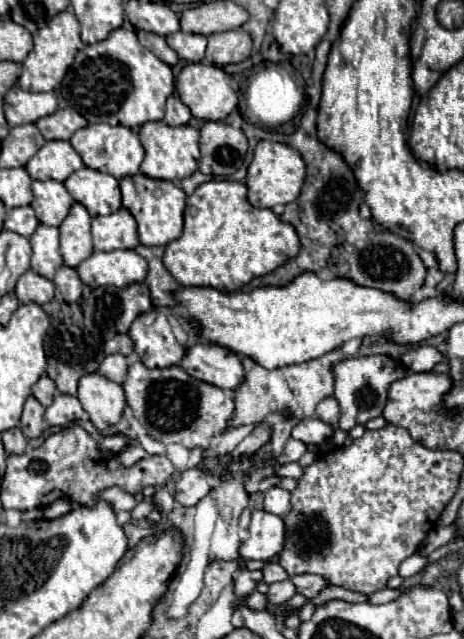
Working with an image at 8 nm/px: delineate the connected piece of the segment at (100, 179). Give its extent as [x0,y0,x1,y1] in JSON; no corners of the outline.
[64,168,122,216]

